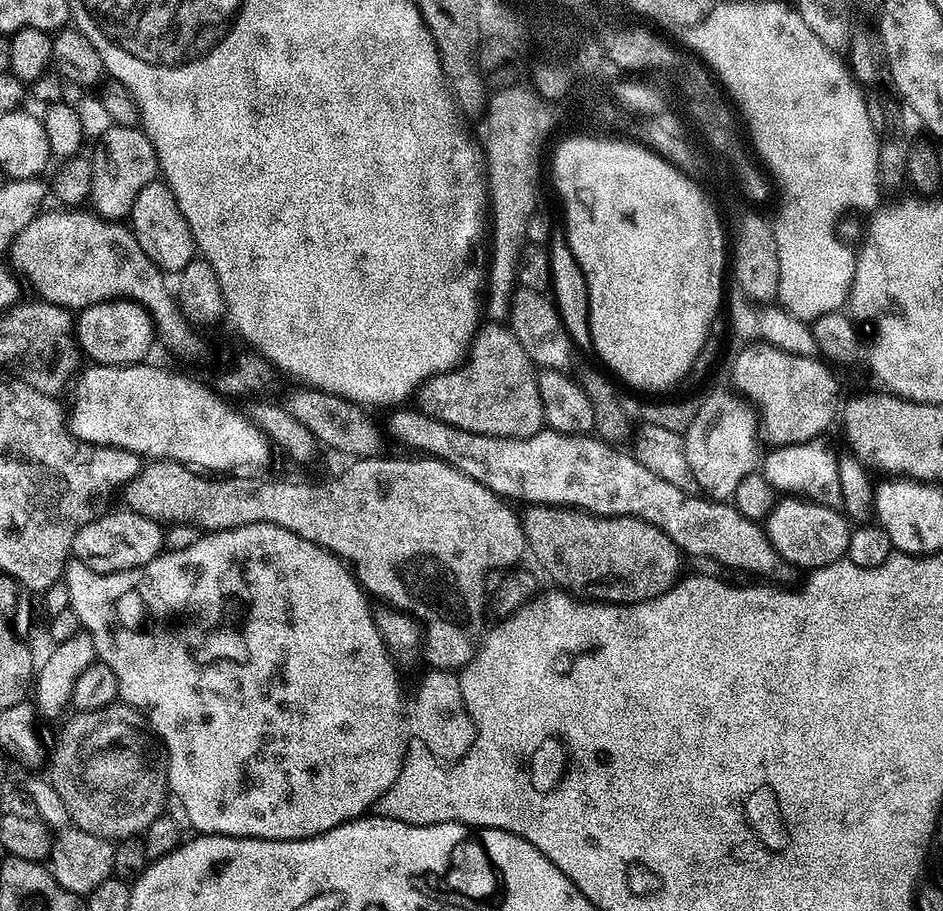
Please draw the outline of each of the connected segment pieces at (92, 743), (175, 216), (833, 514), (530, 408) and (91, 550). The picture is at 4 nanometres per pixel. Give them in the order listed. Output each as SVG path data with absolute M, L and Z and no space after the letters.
M123 702L99 708L97 712L76 712L73 717L73 720L63 721L64 729L56 740L56 749L50 752L50 779L54 790L58 790L58 798L62 798L66 806L69 821L103 840L119 842L139 837L150 822L165 815L164 802L168 799L166 760L153 733L145 727L144 717Z
M155 178L139 191L130 215L130 227L134 238L138 238L138 246L146 250L150 262L154 262L165 274L171 274L171 272L179 274L197 255L196 243L190 234L190 226L186 218L182 218L182 210L178 210L178 202L175 201L174 194L168 189L163 179Z
M780 498L768 516L766 531L774 550L778 550L778 554L782 554L788 564L797 569L811 570L830 566L847 557L852 528L843 511L827 508L809 500Z
M488 322L477 331L472 339L466 359L451 372L431 376L420 385L414 396L414 404L419 411L430 418L446 422L455 428L461 428L483 436L506 438L530 438L545 427L542 398L539 397L537 369L525 350L519 345L518 338L508 326L500 322Z
M109 510L90 521L72 543L72 556L81 560L95 572L121 572L142 566L160 555L164 544L165 529L159 523L137 512Z

